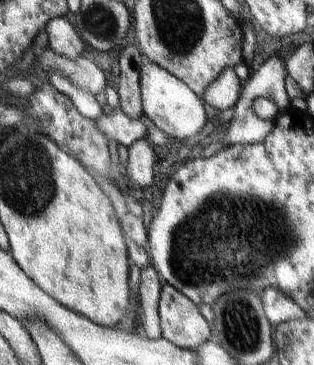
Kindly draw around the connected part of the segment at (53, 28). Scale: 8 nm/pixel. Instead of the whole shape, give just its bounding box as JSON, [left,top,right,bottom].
[44,16,85,61]

